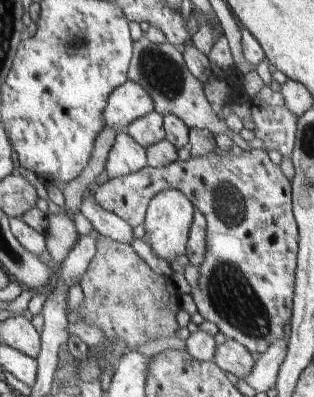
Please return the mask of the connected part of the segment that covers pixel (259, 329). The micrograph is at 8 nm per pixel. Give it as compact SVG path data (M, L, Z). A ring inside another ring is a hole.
M250 148L250 150L243 151L241 156L235 156L229 150L223 152L228 153L217 155L214 152L210 152L204 157L189 158L187 161L177 161L163 168L156 169L153 167L145 167L143 170L126 177L117 177L116 179L110 178L107 182L99 185L94 196L103 208L115 212L115 214L121 216L122 219L125 219L128 223L131 223L132 227L134 227L139 226L139 224L144 224L148 206L153 198L155 198L156 194L169 189L183 191L183 194L186 194L191 199L195 208L199 210L206 220L206 241L203 260L198 266L197 284L189 294L196 305L197 312L201 315L203 320L208 320L211 324L215 324L218 332L223 334L225 340L235 341L236 343L243 345L250 351L252 356L256 357L265 353L266 350L270 348L270 344L281 337L285 320L287 320L289 316L293 316L293 270L297 270L298 252L297 228L295 228L296 220L293 220L294 214L291 214L292 188L287 177L281 172L279 165L271 162L271 159L267 158L267 153L265 151Z

